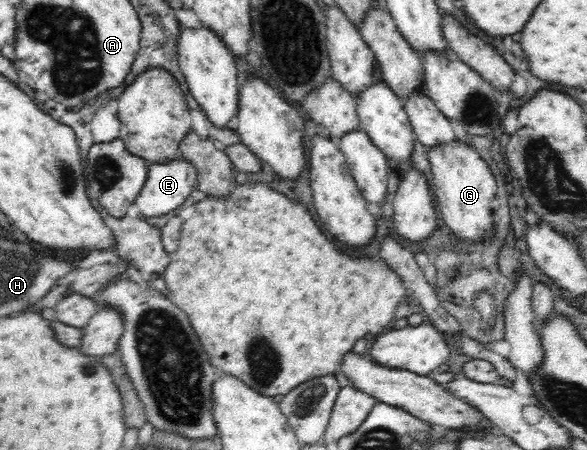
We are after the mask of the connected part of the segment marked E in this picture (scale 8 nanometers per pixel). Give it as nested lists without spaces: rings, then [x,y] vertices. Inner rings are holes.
[[[181,153],[170,160],[154,161],[149,169],[146,182],[135,198],[135,203],[144,216],[160,216],[178,208],[197,186],[199,171],[197,164]]]

